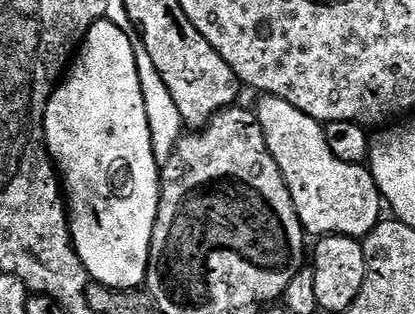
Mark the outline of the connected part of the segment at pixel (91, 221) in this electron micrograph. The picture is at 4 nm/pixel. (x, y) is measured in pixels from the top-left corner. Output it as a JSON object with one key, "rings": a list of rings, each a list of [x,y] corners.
{"rings":[[[101,20],[86,32],[66,77],[52,91],[46,104],[44,142],[62,179],[72,243],[89,279],[114,291],[143,287],[160,207],[161,167],[156,165],[150,144],[150,124],[146,120],[146,100],[142,100],[138,64],[134,64],[134,48],[130,48],[130,40],[118,24]]]}

